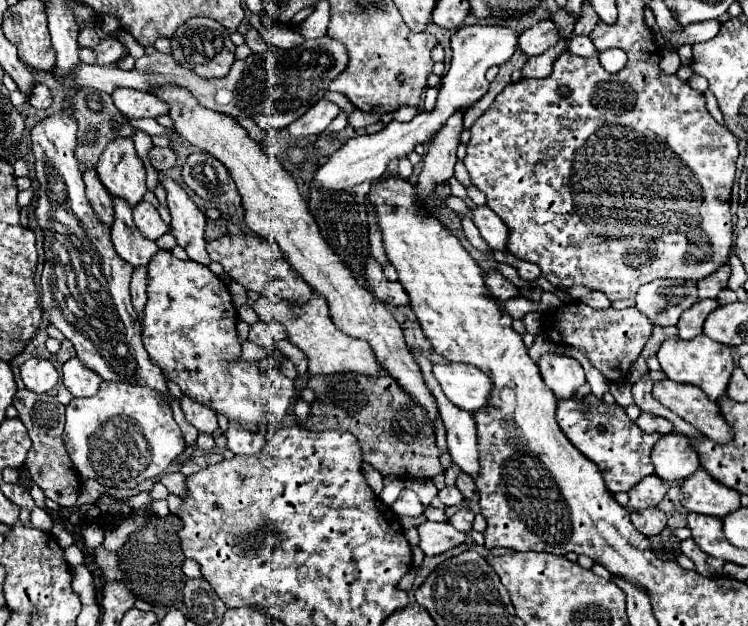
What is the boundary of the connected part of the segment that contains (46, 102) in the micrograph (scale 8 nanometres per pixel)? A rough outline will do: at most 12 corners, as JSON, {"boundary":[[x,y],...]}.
{"boundary":[[35,85],[29,103],[35,109],[51,107],[51,91]]}

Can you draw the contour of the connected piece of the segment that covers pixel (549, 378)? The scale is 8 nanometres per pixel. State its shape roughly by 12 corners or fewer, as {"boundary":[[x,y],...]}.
{"boundary":[[545,353],[537,367],[557,399],[569,399],[585,383],[579,361]]}

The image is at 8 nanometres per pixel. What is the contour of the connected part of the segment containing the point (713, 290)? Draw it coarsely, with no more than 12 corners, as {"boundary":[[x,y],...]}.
{"boundary":[[731,265],[699,281],[699,297],[717,297],[727,287]]}

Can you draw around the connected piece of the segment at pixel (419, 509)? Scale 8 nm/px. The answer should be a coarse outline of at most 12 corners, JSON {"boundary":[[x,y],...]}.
{"boundary":[[403,489],[391,505],[395,515],[419,517],[423,505],[411,489]]}

